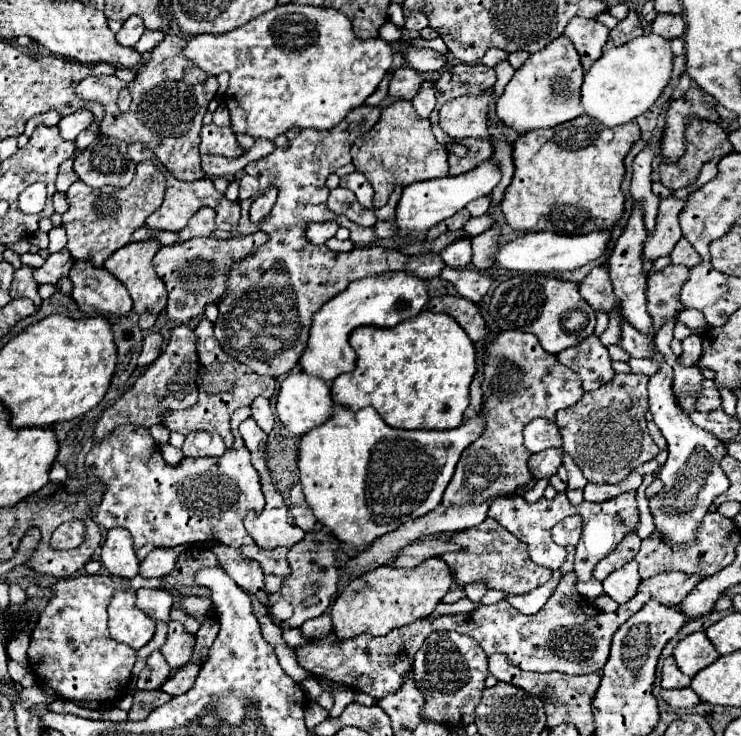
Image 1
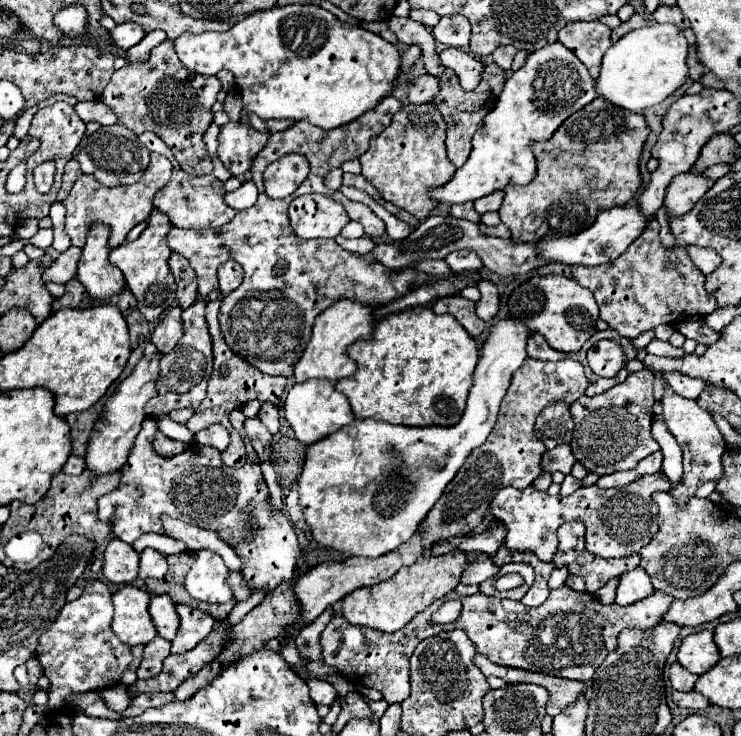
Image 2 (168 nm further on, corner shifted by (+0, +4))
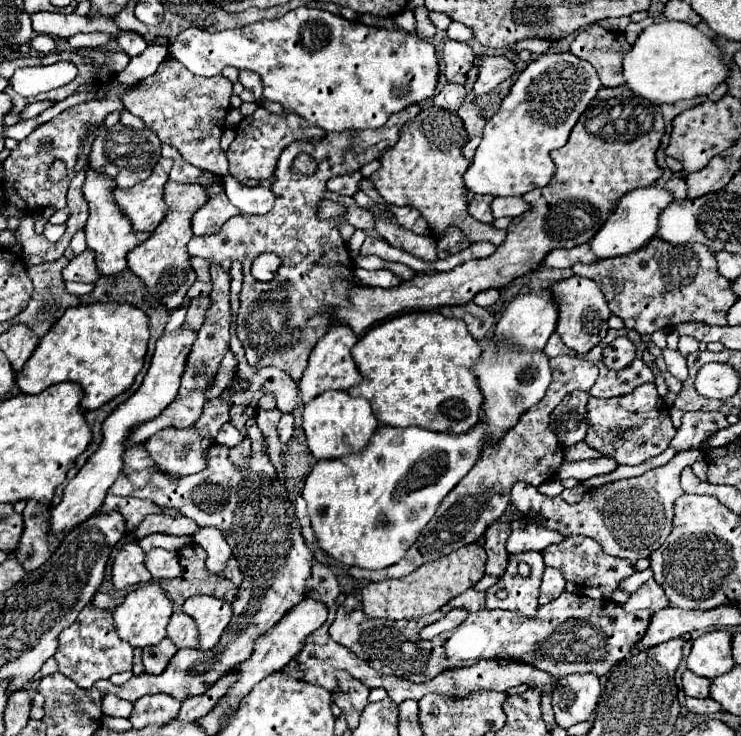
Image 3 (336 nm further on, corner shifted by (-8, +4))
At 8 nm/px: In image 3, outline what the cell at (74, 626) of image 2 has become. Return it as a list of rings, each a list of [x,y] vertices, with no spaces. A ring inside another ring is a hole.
[[[88,604],[78,614],[76,622],[60,634],[60,648],[54,658],[58,662],[60,674],[64,674],[72,682],[76,682],[80,688],[88,690],[88,688],[92,688],[94,682],[98,682],[102,678],[110,678],[116,672],[132,670],[132,658],[134,658],[132,652],[134,652],[132,646],[128,642],[124,642],[122,638],[118,638],[118,634],[116,634],[112,612],[100,610],[100,608],[94,608],[92,604]]]

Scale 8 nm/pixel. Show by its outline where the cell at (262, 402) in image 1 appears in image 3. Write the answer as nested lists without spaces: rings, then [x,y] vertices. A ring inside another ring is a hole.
[[[284,414],[278,422],[278,436],[280,436],[280,442],[288,442],[294,434],[294,418],[292,414]]]

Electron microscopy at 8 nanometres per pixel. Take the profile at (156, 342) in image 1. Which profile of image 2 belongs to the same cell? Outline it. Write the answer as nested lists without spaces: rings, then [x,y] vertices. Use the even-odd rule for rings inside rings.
[[[170,308],[166,310],[164,318],[158,322],[158,326],[152,332],[152,344],[158,348],[160,354],[168,354],[176,342],[182,338],[182,318],[180,318],[182,310]]]

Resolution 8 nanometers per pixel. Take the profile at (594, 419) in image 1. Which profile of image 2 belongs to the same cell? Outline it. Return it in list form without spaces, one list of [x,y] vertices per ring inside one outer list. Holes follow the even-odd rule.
[[[640,370],[628,374],[622,384],[600,396],[582,396],[570,406],[574,420],[572,432],[572,452],[576,460],[592,474],[604,476],[620,470],[634,468],[642,458],[660,450],[658,442],[650,434],[650,424],[654,418],[654,374],[650,370]]]

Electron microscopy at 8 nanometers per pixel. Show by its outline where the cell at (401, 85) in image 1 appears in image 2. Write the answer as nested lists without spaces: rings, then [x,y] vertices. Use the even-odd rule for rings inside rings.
[[[420,74],[408,86],[408,100],[412,104],[432,102],[436,92],[438,92],[438,78],[432,74]]]

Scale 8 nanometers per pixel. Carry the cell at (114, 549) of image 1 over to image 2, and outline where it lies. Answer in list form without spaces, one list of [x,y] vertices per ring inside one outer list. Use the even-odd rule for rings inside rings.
[[[112,538],[104,552],[104,576],[116,584],[128,584],[138,576],[140,554],[120,538]]]

